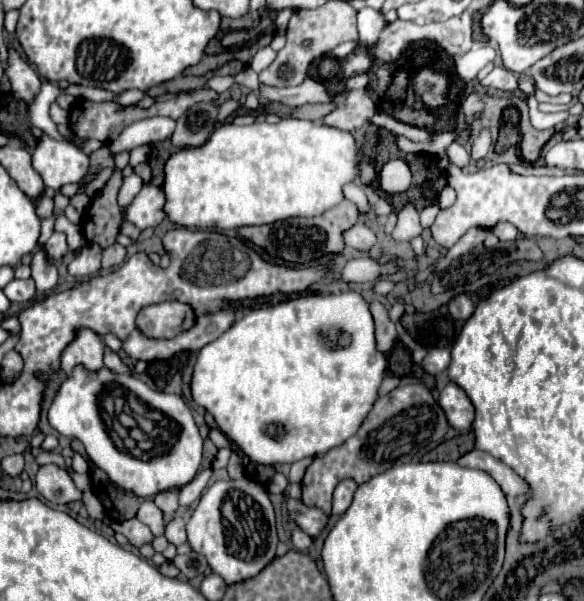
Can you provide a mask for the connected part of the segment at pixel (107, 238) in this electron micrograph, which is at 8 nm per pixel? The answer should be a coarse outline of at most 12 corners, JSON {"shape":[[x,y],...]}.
{"shape":[[114,171],[82,217],[88,243],[116,241],[122,209],[116,203],[122,171]]}

